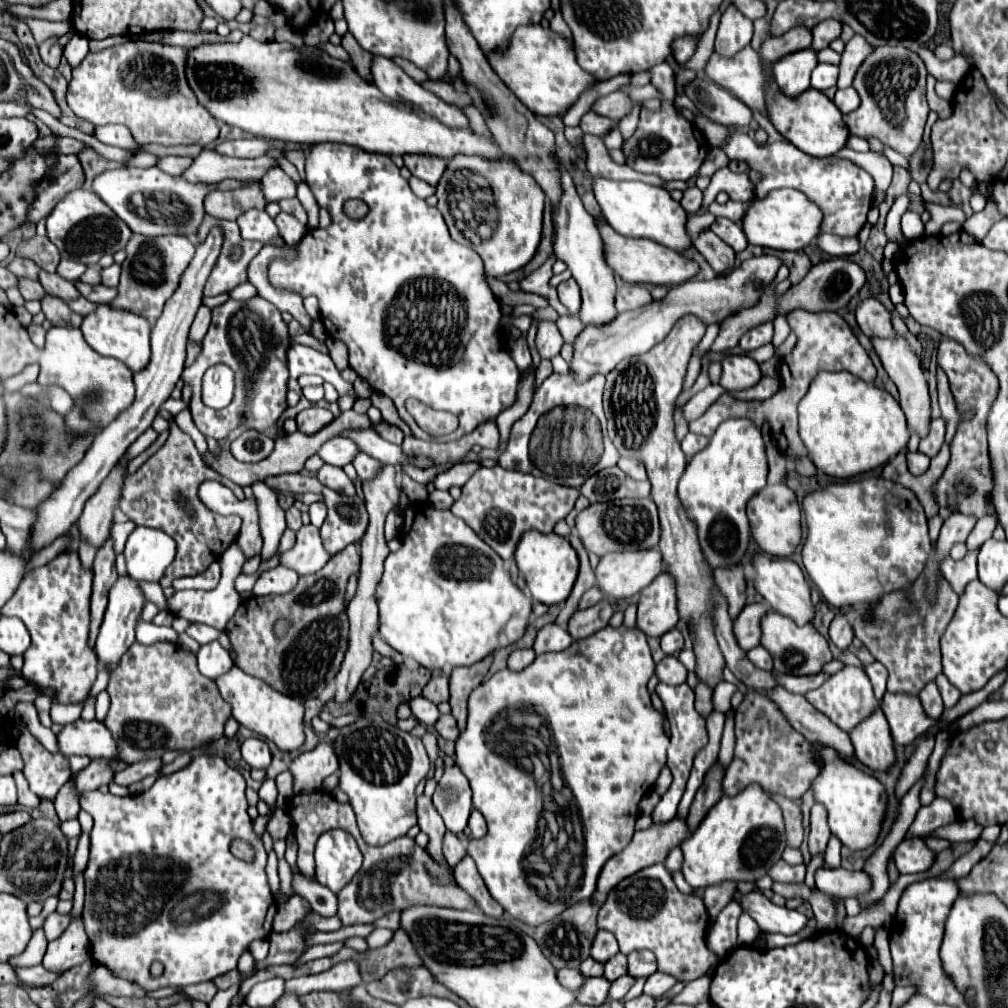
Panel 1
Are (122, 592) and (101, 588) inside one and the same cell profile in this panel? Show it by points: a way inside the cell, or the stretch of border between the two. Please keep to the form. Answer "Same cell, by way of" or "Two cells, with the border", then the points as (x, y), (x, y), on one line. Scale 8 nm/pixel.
Two cells, with the border (94, 648), (101, 625), (103, 624), (107, 605), (109, 604), (110, 590), (118, 581), (118, 577)

